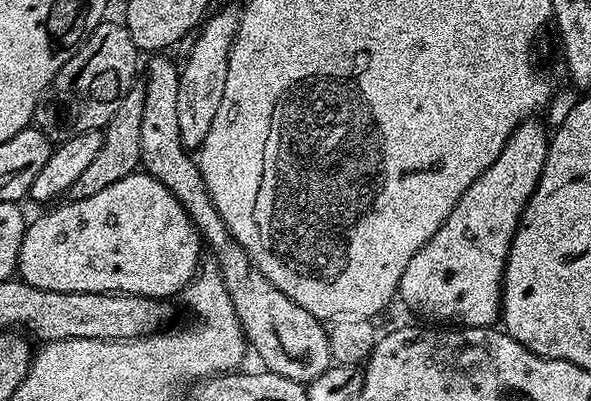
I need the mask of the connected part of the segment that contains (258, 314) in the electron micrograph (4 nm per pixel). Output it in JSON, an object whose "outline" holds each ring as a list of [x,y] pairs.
{"outline":[[[156,54],[151,57],[148,64],[148,77],[142,80],[146,106],[142,106],[142,150],[140,151],[140,163],[143,171],[149,176],[162,182],[166,190],[178,198],[178,202],[186,210],[186,214],[192,219],[192,225],[200,233],[200,239],[212,251],[212,256],[216,259],[216,264],[220,267],[218,279],[224,285],[226,294],[230,294],[230,302],[236,311],[236,317],[240,323],[241,330],[244,331],[247,343],[256,351],[256,356],[261,360],[263,367],[274,374],[282,374],[282,378],[290,378],[294,382],[307,385],[318,374],[322,374],[326,369],[331,368],[334,361],[331,356],[328,333],[325,325],[310,310],[302,310],[298,302],[294,302],[270,278],[266,278],[258,270],[258,266],[248,256],[246,251],[235,238],[230,234],[222,214],[214,206],[211,194],[206,190],[206,182],[200,173],[199,163],[194,159],[193,153],[185,148],[182,142],[182,130],[178,130],[178,86],[180,85],[180,68],[172,60],[167,60],[167,55]]]}

